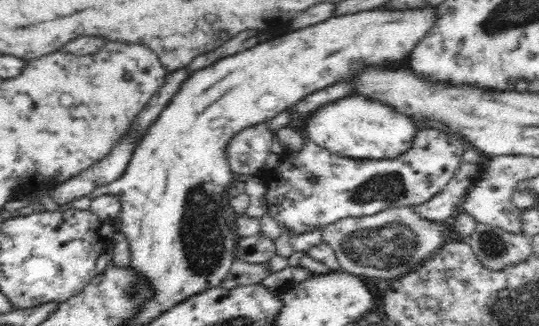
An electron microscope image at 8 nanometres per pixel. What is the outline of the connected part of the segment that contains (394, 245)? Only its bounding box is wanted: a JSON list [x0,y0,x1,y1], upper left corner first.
[322,206,452,281]

